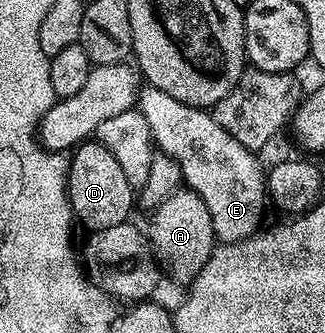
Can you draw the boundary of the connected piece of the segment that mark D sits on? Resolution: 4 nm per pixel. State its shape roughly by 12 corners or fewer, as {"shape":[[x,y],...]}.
{"shape":[[82,142],[68,164],[69,209],[86,231],[130,221],[135,188],[115,156]]}

